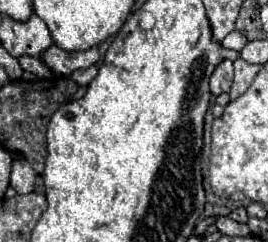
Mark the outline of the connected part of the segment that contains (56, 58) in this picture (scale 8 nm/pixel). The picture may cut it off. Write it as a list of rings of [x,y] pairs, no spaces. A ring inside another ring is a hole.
[[[51,44],[41,54],[41,62],[47,64],[51,68],[51,72],[57,76],[69,76],[75,70],[89,68],[89,66],[97,64],[97,60],[99,60],[97,48],[91,48],[85,52],[67,52],[67,50],[61,50],[55,44]]]

